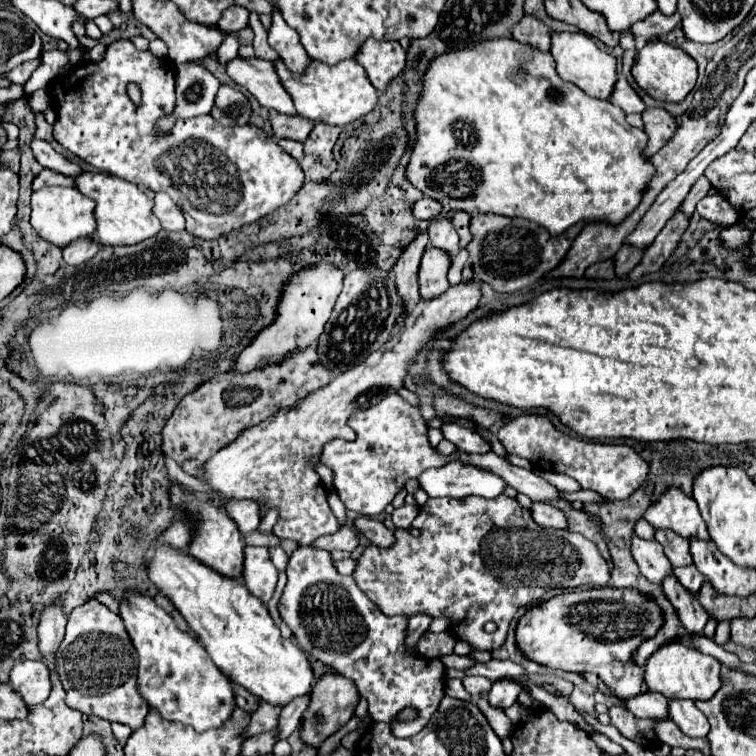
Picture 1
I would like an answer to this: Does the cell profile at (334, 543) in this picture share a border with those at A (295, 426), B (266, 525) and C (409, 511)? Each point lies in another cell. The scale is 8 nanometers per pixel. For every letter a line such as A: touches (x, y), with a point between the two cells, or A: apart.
A: touches (324, 534)
B: apart
C: apart

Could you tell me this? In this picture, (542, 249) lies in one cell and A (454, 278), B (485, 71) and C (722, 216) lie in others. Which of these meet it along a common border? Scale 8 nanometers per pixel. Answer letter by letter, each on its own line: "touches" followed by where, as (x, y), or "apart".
A: touches (468, 254)
B: touches (530, 220)
C: apart

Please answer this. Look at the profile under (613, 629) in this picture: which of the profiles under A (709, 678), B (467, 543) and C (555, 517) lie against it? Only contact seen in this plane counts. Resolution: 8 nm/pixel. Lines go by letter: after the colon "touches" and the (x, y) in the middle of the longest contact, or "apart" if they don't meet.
A: touches (643, 677)
B: touches (532, 604)
C: apart

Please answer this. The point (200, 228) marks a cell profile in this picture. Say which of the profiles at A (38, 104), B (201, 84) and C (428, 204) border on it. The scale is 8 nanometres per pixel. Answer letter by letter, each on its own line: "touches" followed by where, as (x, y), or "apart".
A: touches (50, 96)
B: touches (174, 107)
C: apart

